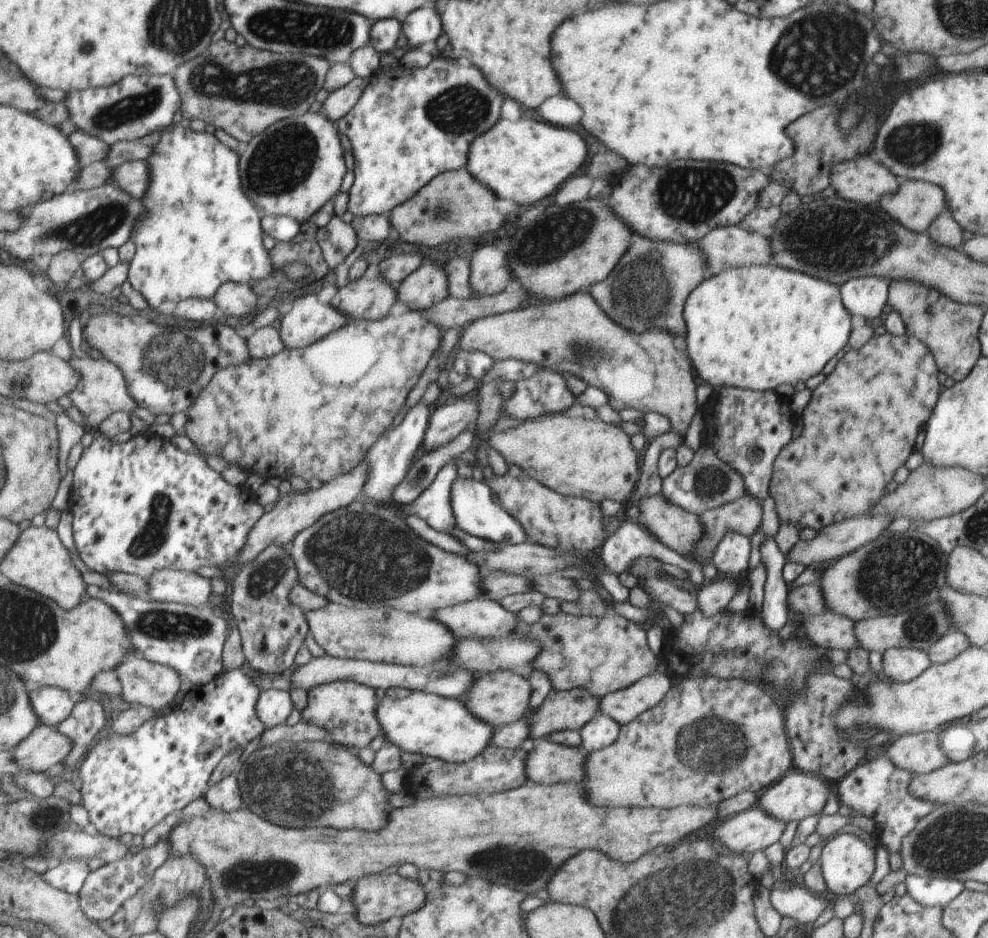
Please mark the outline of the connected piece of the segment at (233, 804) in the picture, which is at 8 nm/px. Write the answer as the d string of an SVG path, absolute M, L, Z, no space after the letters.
M233 774L219 781L203 796L212 809L220 811L238 811L244 807L241 796L241 782L237 774Z

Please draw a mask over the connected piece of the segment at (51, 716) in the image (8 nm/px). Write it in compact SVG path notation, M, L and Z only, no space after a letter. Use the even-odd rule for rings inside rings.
M44 686L30 693L31 701L39 716L40 725L56 727L61 724L75 708L75 703L65 689Z

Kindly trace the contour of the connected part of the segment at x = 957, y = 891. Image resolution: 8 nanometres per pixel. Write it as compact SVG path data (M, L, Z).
M910 874L904 882L910 897L924 907L944 908L965 890L961 881L937 876L928 879Z

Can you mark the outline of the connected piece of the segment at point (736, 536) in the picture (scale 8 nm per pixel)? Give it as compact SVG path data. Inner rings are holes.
M729 531L713 553L712 563L724 578L738 580L742 572L749 568L749 557L752 553L751 541L741 533Z

